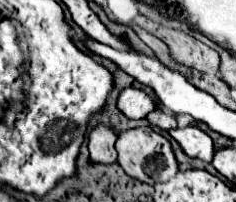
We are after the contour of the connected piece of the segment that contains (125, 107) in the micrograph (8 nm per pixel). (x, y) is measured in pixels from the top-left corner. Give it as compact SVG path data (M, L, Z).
M125 87L117 97L117 107L127 119L143 119L155 109L151 97L135 87Z

